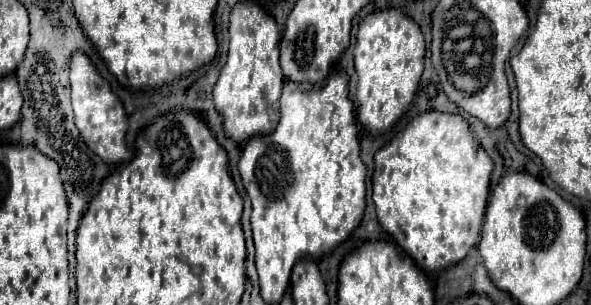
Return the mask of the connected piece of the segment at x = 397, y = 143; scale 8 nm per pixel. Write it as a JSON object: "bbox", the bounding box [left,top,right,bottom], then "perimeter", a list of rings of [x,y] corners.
{"bbox":[372,110,492,270],"perimeter":[[[438,110],[418,114],[374,156],[372,200],[376,204],[378,220],[422,270],[442,270],[454,266],[466,258],[468,250],[480,238],[480,226],[490,192],[490,174],[492,160],[476,142],[470,124],[462,116]]]}

